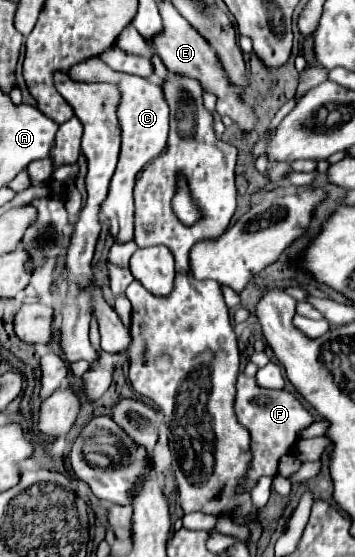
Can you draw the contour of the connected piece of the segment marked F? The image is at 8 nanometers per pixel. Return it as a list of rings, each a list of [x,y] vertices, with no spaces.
[[[239,374],[237,378],[237,398],[235,398],[235,412],[239,422],[251,432],[251,450],[253,462],[249,468],[249,476],[245,486],[251,490],[259,476],[273,478],[279,468],[279,460],[293,452],[299,434],[309,428],[315,418],[313,414],[297,400],[297,396],[289,390],[265,390],[257,386],[255,378]]]

